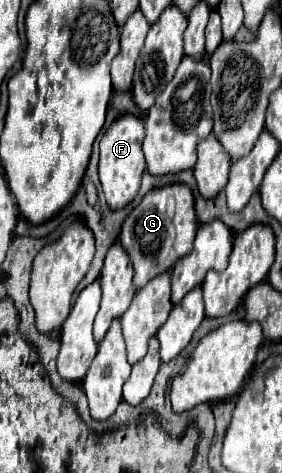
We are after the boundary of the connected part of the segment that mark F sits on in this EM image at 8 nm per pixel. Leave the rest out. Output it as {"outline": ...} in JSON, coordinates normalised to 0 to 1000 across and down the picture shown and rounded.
{"outline":[[[433,243],[418,247],[355,294],[355,387],[376,416],[376,429],[397,446],[418,446],[447,438],[496,400],[496,374],[518,362],[518,340],[504,323],[504,298],[511,298],[511,260],[482,243]]]}

